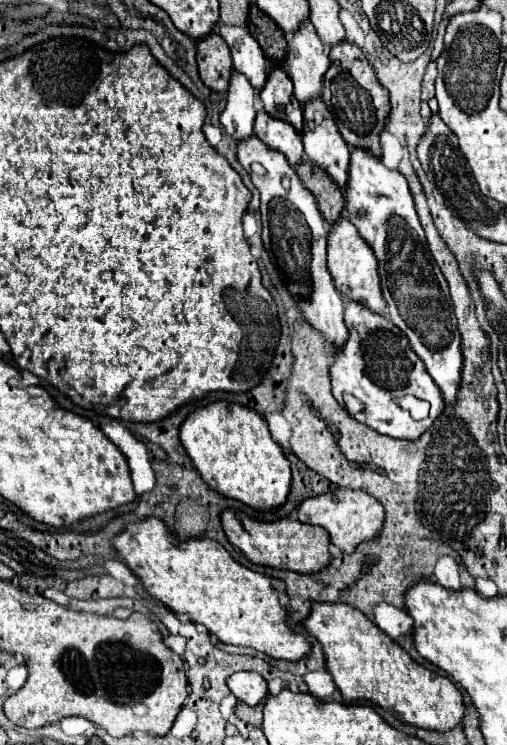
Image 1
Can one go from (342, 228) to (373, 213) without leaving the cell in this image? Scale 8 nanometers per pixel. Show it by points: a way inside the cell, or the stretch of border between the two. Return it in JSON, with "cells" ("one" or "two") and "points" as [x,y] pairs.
{"cells":"two","points":[[344,212],[347,214],[348,220],[356,226],[360,236],[366,240],[368,246],[372,248],[376,255],[381,280],[381,291],[384,297]]}

